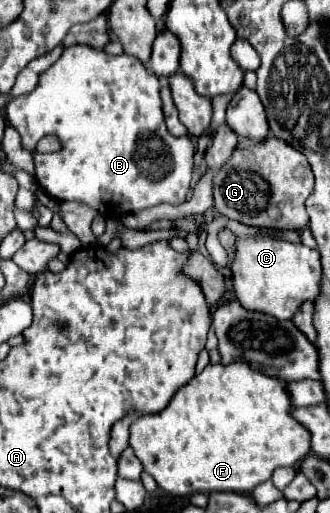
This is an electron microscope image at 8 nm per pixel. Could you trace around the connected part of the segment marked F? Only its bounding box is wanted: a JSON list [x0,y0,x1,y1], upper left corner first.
[130,362,310,496]

